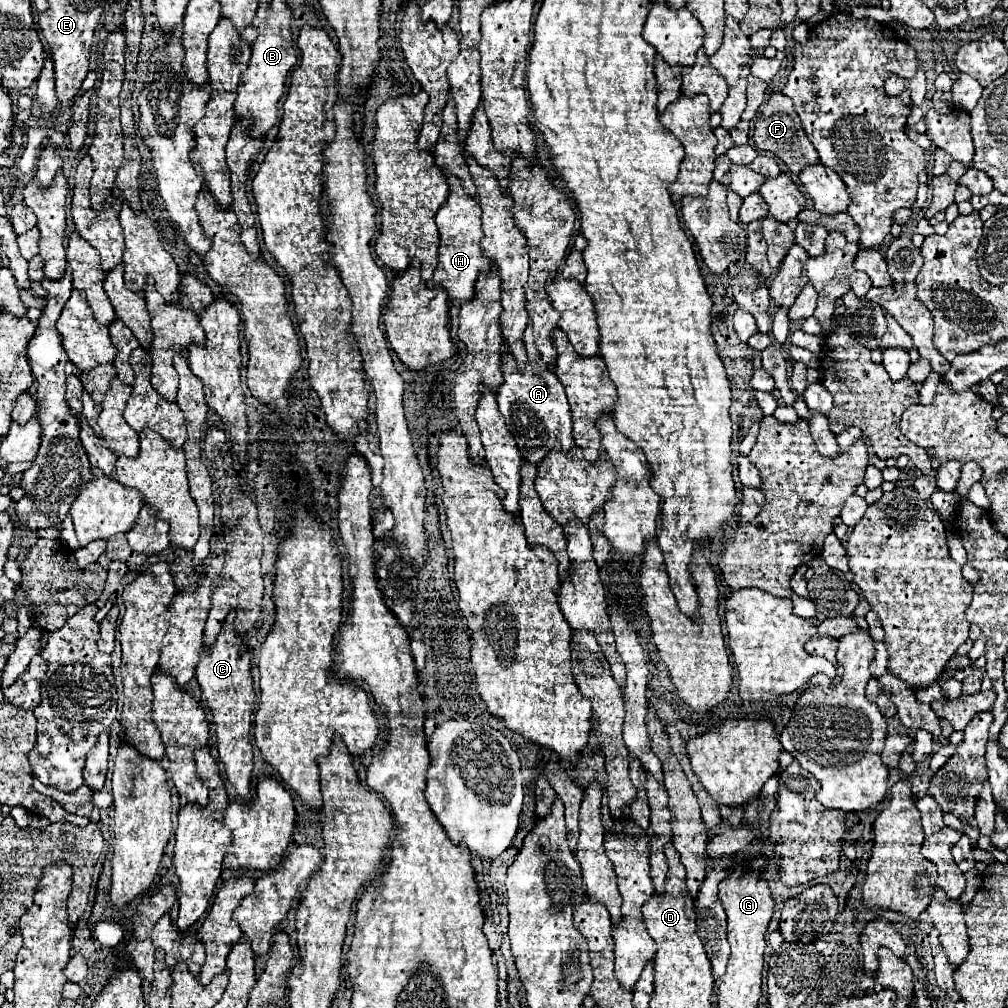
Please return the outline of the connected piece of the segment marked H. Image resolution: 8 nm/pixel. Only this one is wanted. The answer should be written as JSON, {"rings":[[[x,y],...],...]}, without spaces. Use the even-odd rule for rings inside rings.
{"rings":[[[448,175],[450,195],[446,203],[436,213],[436,225],[440,231],[440,249],[438,249],[438,267],[434,277],[426,283],[430,289],[440,285],[448,293],[450,303],[466,303],[476,297],[476,281],[482,273],[490,271],[490,261],[480,251],[482,225],[480,225],[480,205],[476,199],[468,197],[454,175]]]}

